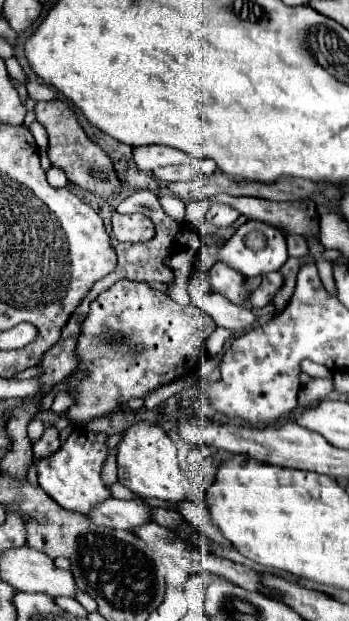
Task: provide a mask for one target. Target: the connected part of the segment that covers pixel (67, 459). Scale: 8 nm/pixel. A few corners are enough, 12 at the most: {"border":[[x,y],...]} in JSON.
{"border":[[74,432],[36,462],[38,484],[88,514],[112,498],[102,482],[106,434]]}

